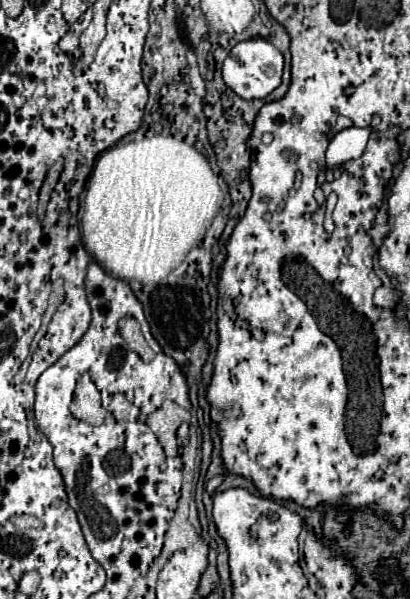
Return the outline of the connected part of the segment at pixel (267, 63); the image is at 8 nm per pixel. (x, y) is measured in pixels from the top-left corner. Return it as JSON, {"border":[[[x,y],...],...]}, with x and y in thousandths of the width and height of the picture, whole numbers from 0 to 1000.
{"border":[[[637,62],[578,72],[559,85],[559,92],[544,105],[544,135],[554,139],[559,149],[568,149],[593,165],[641,165],[641,162],[651,162],[671,145],[680,145],[685,122],[690,122],[685,85],[671,75],[661,75],[651,65],[637,65]]]}

